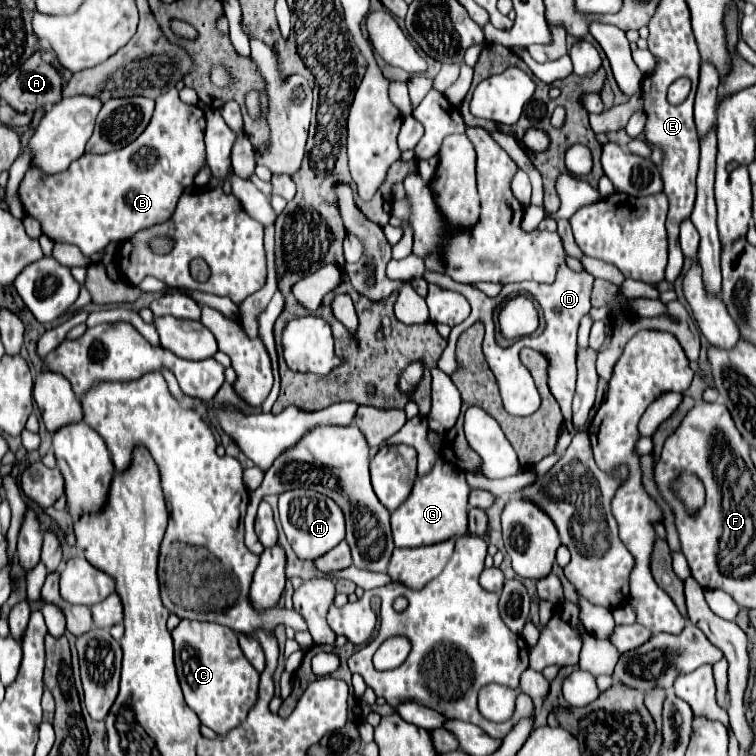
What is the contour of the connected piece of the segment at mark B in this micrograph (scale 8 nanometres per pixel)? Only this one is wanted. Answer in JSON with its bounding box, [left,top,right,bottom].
[17,88,205,256]

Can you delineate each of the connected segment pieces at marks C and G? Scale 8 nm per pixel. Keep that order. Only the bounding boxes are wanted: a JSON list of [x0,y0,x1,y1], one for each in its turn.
[[171,620,259,734],[391,458,469,548]]

